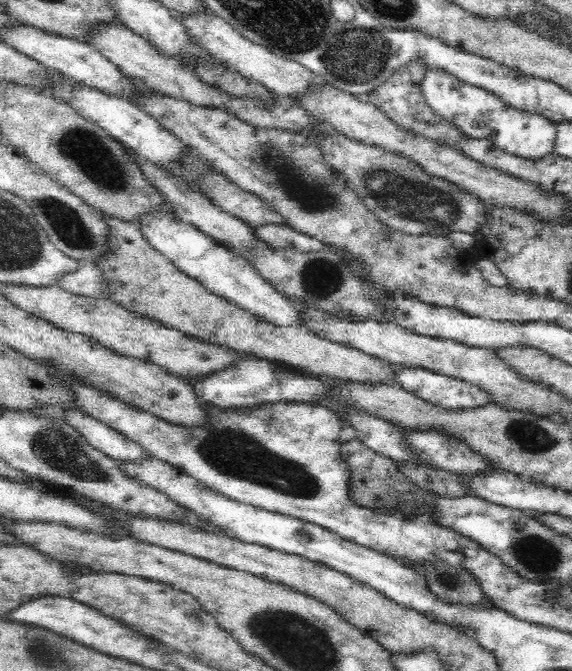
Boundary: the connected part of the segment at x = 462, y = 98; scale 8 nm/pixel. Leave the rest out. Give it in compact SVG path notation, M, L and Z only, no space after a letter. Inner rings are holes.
M427 69L420 87L427 105L469 138L488 139L496 148L514 157L542 158L552 153L556 124L545 116L514 109L494 93L461 81L442 69Z

